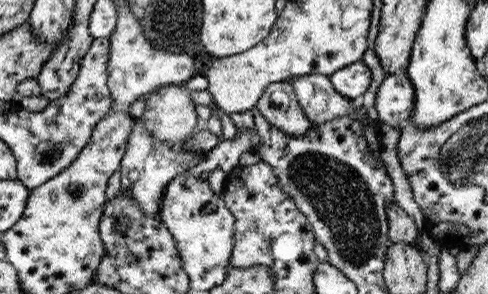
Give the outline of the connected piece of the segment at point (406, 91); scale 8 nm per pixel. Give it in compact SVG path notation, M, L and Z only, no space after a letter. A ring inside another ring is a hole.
M387 75L378 87L375 107L379 121L400 128L414 111L414 87L407 75Z

